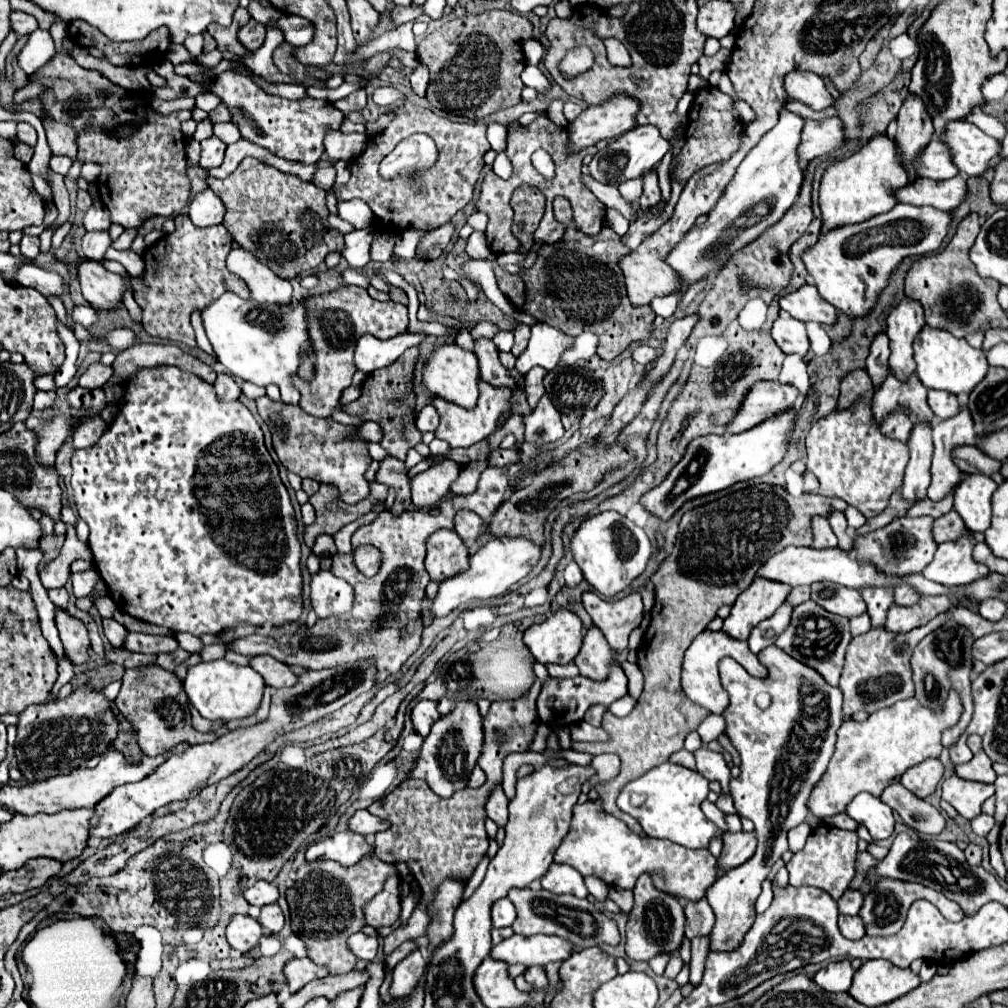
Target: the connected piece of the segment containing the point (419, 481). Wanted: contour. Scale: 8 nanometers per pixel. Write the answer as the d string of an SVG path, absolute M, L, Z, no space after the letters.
M451 459L433 463L427 471L411 477L411 495L417 507L435 507L447 493L451 483L459 477L461 465Z

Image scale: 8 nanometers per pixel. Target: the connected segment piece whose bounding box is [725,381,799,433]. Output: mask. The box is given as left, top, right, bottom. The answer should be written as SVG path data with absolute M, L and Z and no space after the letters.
M757 381L745 393L735 417L725 427L727 433L739 433L751 429L755 423L765 421L767 417L793 407L797 403L799 391L789 383L779 381Z

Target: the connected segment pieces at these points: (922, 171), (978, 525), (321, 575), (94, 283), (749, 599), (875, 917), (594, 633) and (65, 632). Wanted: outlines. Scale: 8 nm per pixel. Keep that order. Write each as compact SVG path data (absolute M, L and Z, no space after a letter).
M933 137L925 151L913 159L913 171L917 177L927 179L951 179L959 173L957 167L953 167L947 147L937 137Z
M969 475L955 491L955 511L965 521L967 529L985 531L991 523L991 495L997 483L987 475Z
M319 571L311 577L311 605L319 619L343 615L351 609L353 589L345 579L333 577L331 571Z
M83 261L77 267L77 277L81 283L83 297L95 309L109 309L109 307L115 307L117 301L121 301L121 295L125 289L123 279L107 271L101 263Z
M757 579L737 597L731 615L723 623L723 631L735 639L747 639L751 629L771 617L779 605L787 599L791 587L785 583L773 583L767 579Z
M879 877L873 885L873 889L869 893L865 893L865 901L863 907L859 911L859 917L865 923L865 931L869 937L889 937L895 935L907 917L907 911L911 907L913 901L917 899L929 899L947 921L961 921L963 919L963 911L957 903L953 903L951 899L947 899L945 895L941 895L941 891L933 891L931 887L921 887L921 883L901 883L901 879L885 879Z
M591 625L585 633L585 639L583 639L581 651L577 653L575 663L581 671L581 675L599 681L599 679L605 679L607 665L611 661L618 661L622 664L627 660L628 653L628 648L619 653L611 651L611 647L607 645L607 639L601 635L601 631L595 625Z
M61 609L55 611L55 623L57 623L67 657L73 663L85 663L89 659L89 655L87 655L87 649L89 649L87 627L81 625L79 619L75 619L73 615L69 615L67 611L61 611Z

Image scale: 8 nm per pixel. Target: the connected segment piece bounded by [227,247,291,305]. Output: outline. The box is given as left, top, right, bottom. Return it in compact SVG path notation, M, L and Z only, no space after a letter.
M239 247L231 249L227 255L227 267L231 273L245 279L251 289L251 299L257 303L291 303L291 285L289 281L277 277L267 265L259 263L249 251Z

